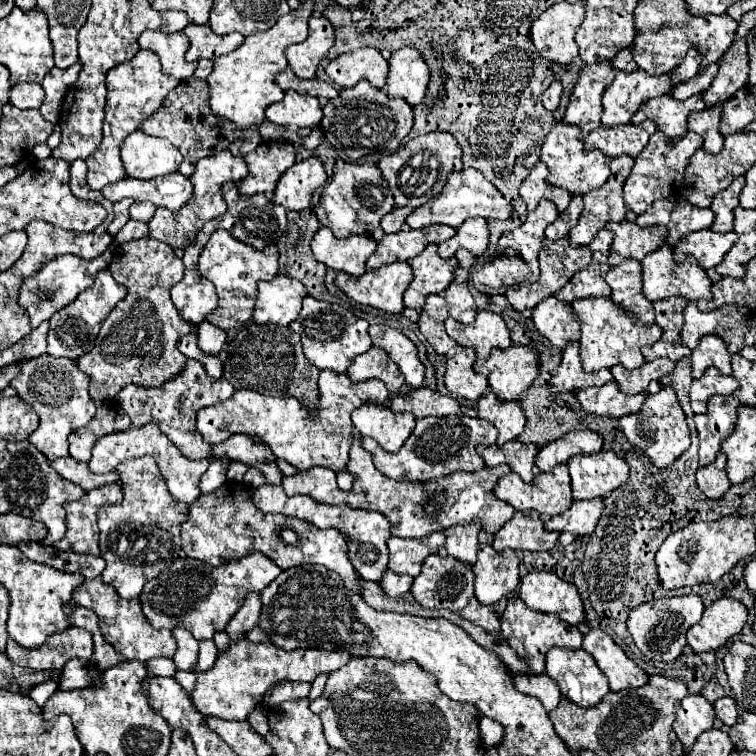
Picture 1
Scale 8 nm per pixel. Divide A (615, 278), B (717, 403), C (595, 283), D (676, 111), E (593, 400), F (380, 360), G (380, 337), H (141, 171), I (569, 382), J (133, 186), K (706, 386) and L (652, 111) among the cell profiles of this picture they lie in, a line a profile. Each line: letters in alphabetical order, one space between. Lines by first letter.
A
B
C
D L
E
F
G
H
I
J
K

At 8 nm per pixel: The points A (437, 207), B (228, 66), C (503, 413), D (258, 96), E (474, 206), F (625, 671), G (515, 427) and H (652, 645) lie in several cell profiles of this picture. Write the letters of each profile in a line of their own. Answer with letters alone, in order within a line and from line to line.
A E
B D
C G
F
H

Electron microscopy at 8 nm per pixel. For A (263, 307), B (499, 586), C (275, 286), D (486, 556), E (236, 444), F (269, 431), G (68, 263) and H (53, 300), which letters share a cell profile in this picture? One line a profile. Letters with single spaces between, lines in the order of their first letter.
A C
B D
E
F
G H

